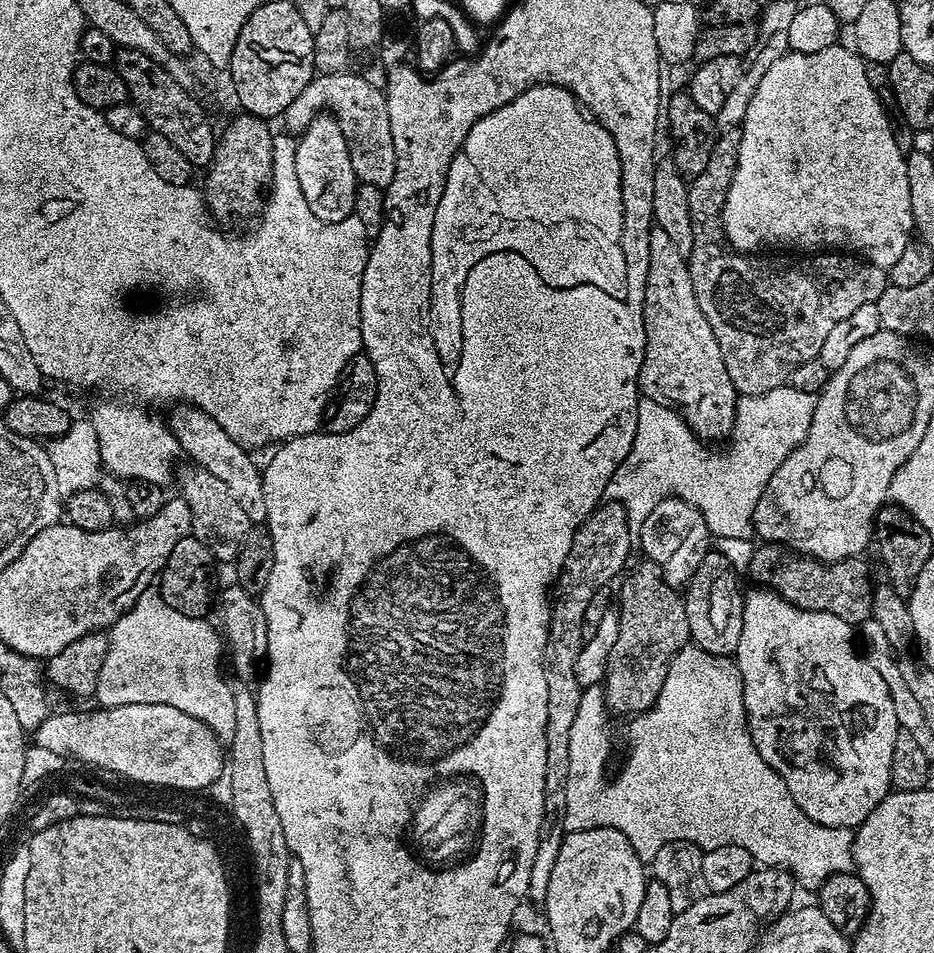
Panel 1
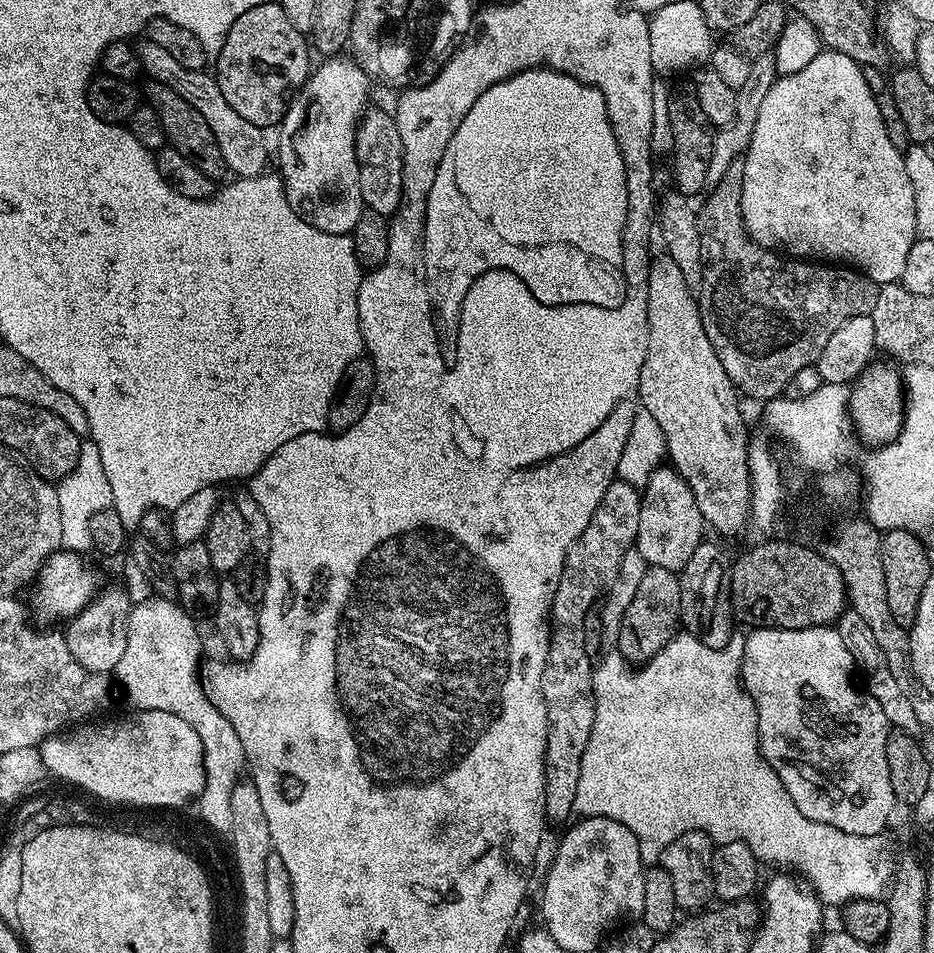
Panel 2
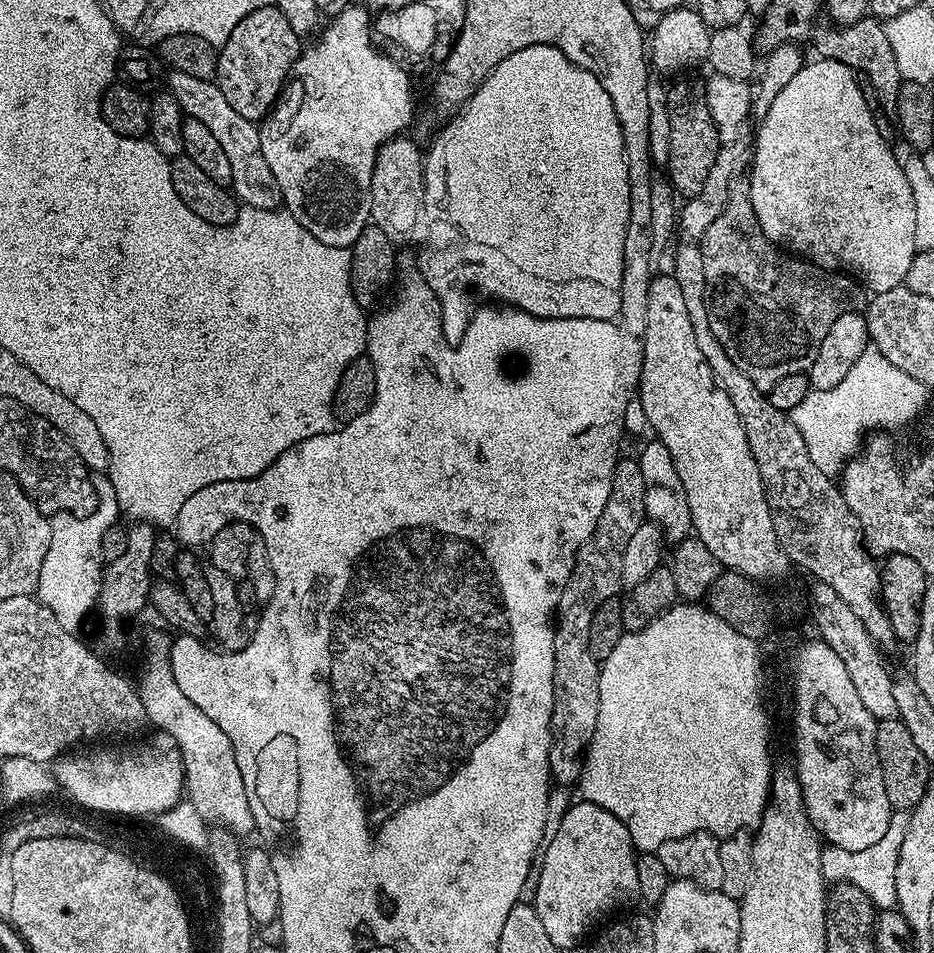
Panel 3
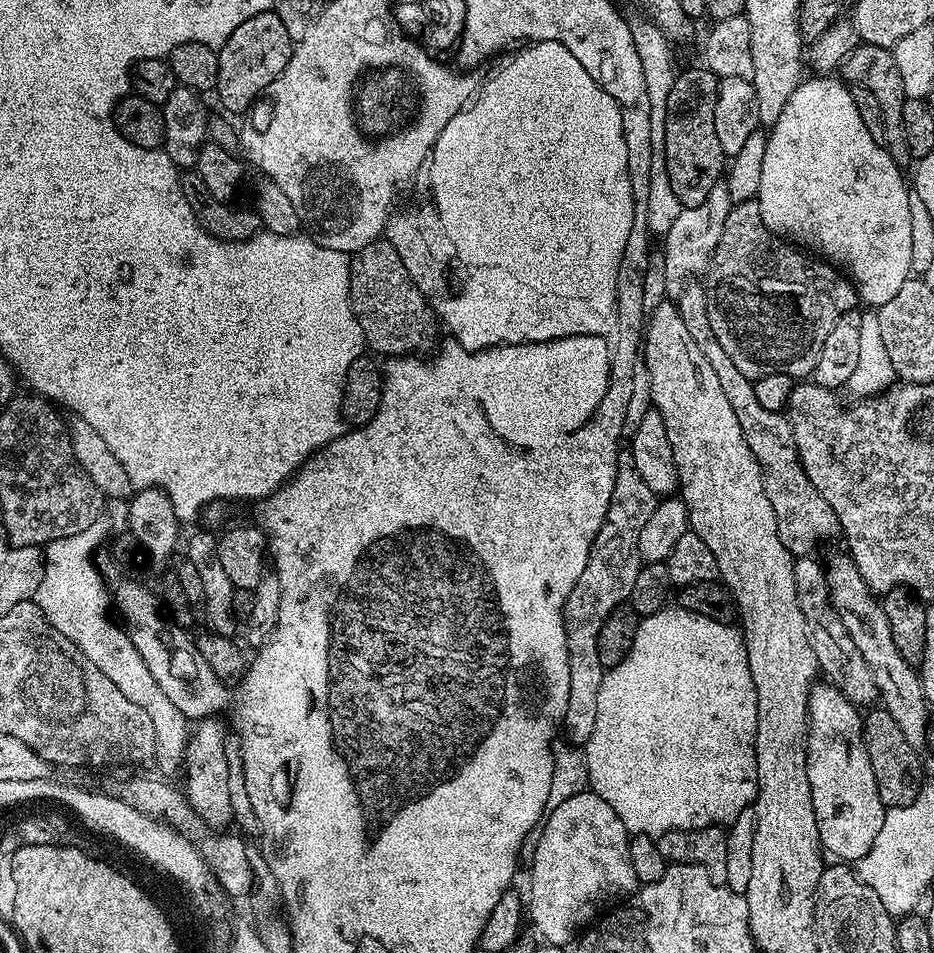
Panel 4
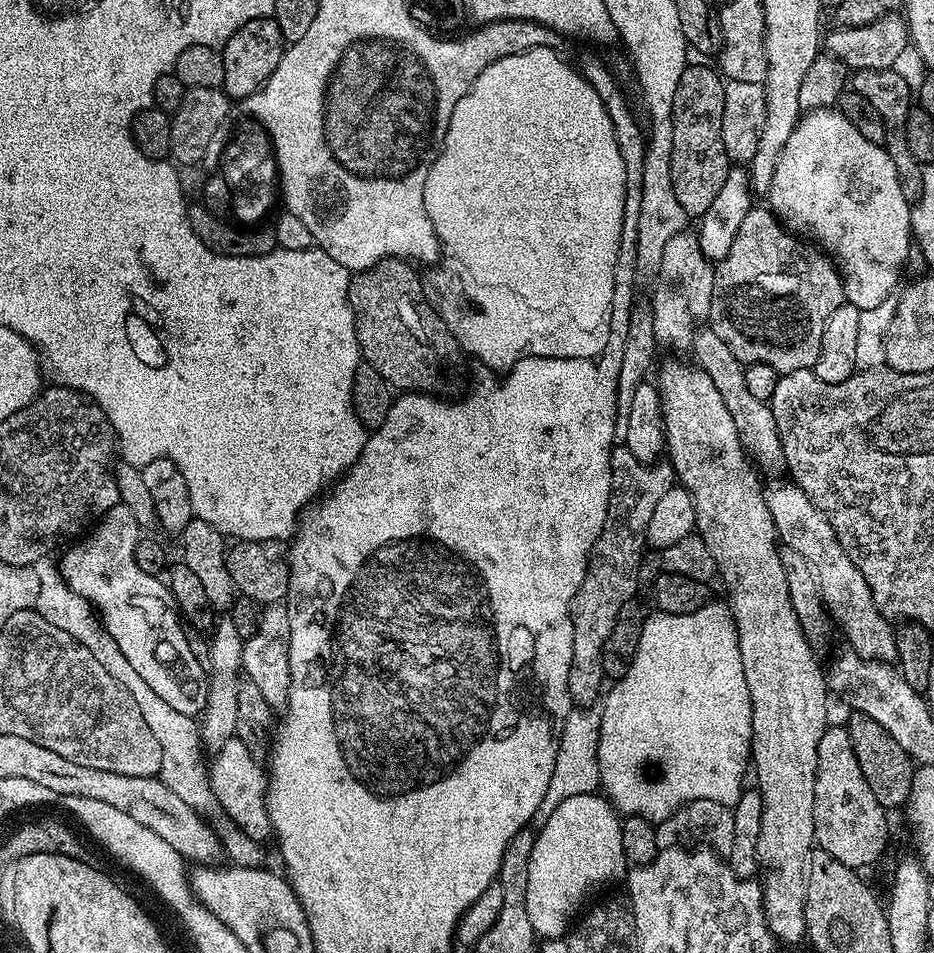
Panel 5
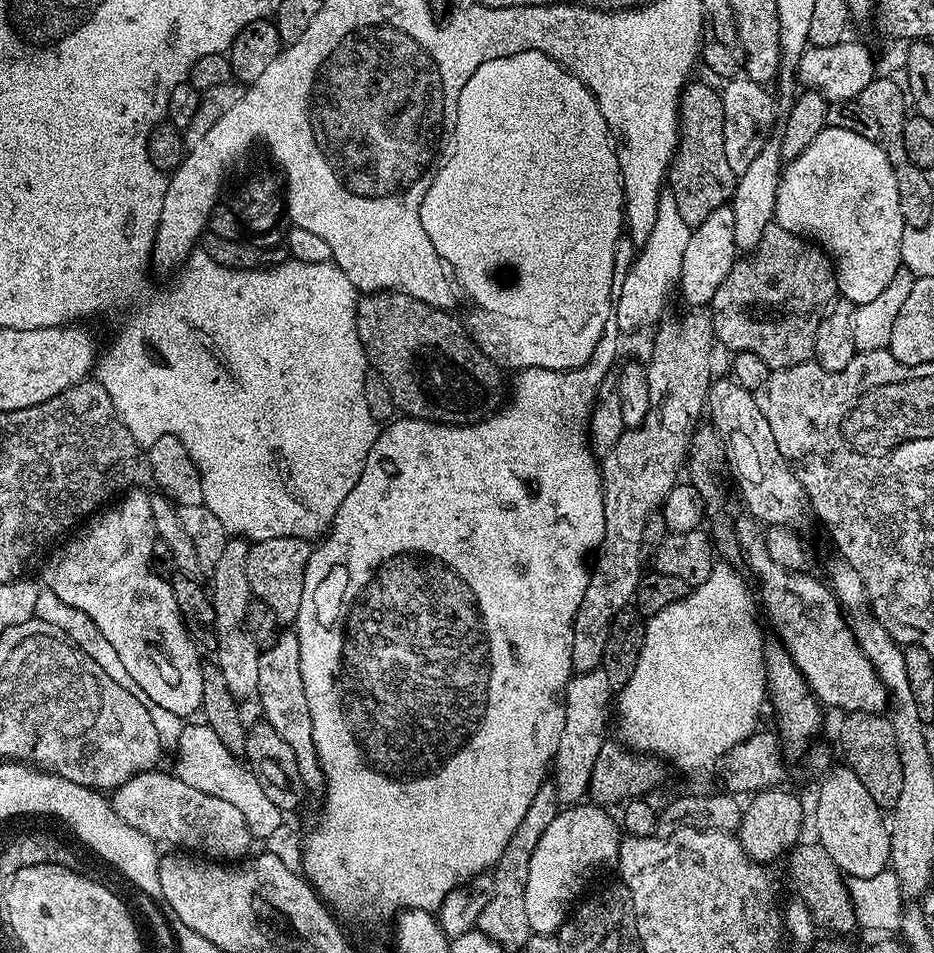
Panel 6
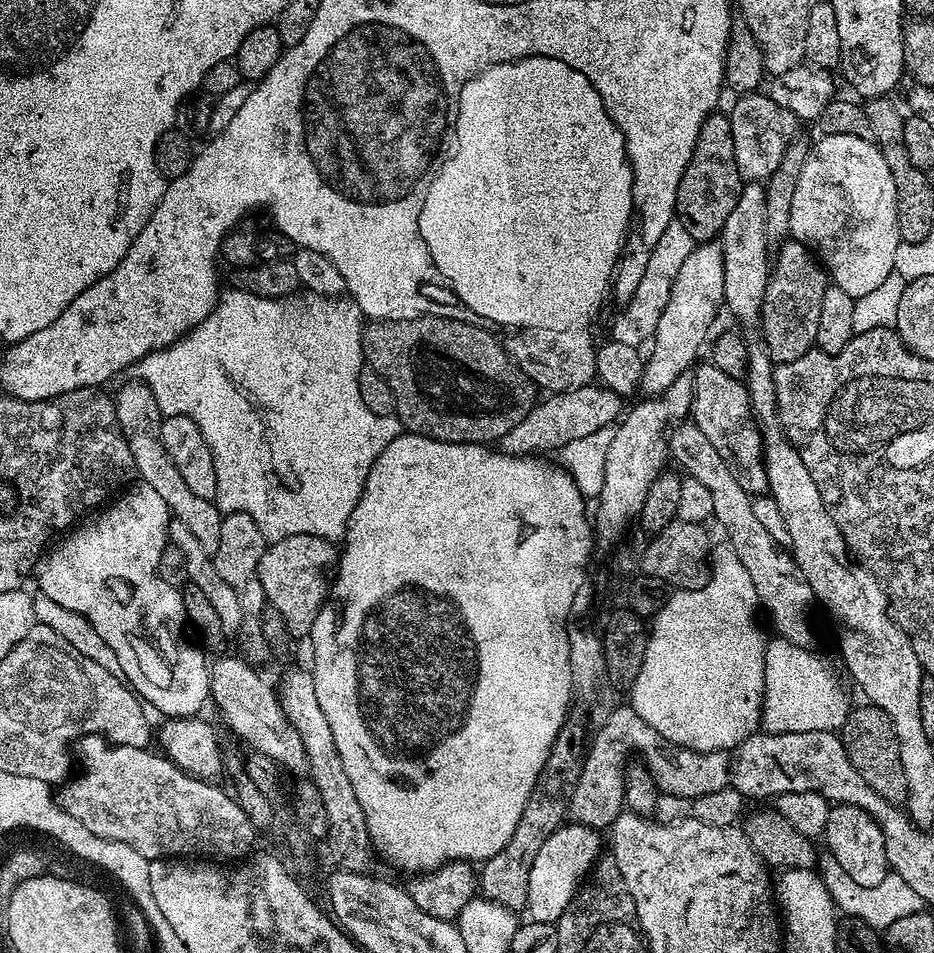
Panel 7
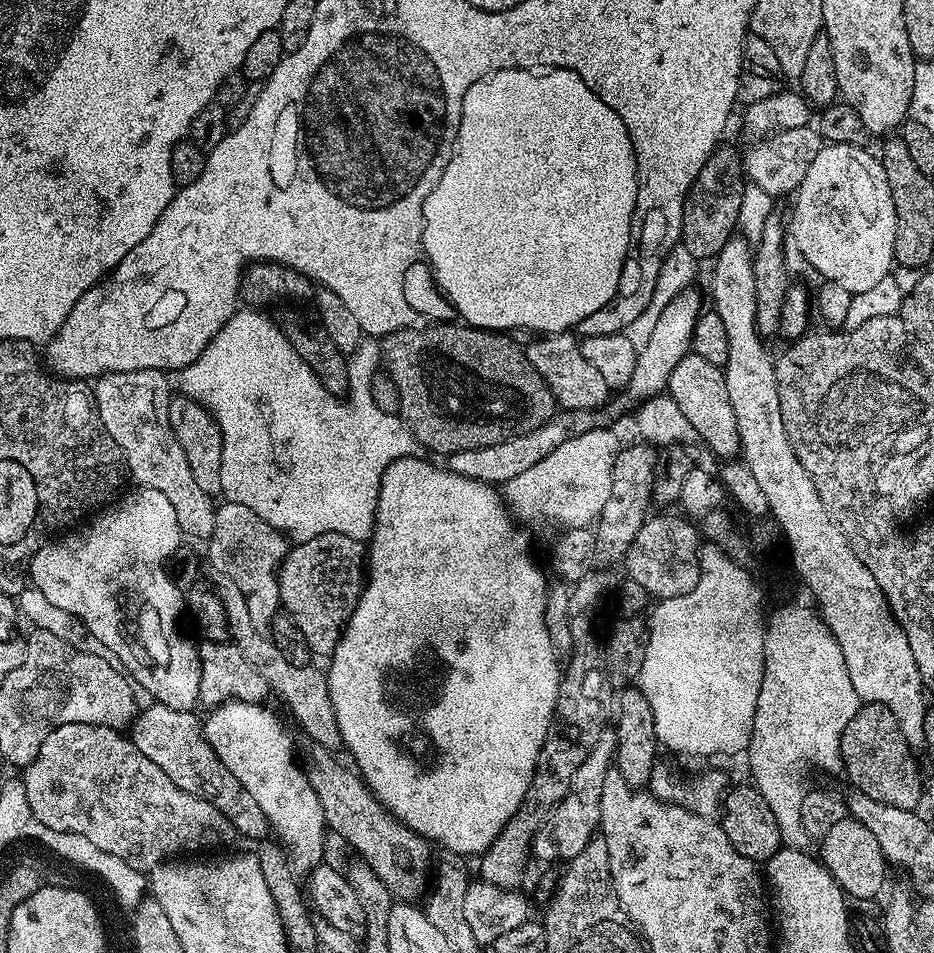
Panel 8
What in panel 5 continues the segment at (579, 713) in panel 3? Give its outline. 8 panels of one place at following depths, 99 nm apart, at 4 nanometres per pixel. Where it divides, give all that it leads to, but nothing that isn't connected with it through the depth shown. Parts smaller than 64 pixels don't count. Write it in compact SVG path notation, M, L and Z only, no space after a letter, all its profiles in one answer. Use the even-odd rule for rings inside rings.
M623 446L613 447L610 466L612 493L604 529L588 555L588 572L582 578L578 594L572 599L574 654L568 693L576 706L592 706L601 699L606 684L602 670L602 646L610 630L614 630L618 610L622 610L622 606L626 606L626 602L637 595L636 588L641 587L640 562L646 555L650 518L654 515L654 506L658 506L662 494L674 487L671 464L657 462L649 467L634 458L634 454L630 454L630 450Z

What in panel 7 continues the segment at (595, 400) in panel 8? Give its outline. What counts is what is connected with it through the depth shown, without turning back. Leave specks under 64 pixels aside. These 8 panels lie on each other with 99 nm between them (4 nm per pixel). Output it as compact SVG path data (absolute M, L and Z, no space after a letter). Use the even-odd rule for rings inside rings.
M535 326L529 328L529 332L520 332L506 340L506 347L512 363L534 381L537 389L544 391L545 388L544 392L548 394L574 391L597 379L597 345L592 344L592 336L584 326L566 330L546 330Z

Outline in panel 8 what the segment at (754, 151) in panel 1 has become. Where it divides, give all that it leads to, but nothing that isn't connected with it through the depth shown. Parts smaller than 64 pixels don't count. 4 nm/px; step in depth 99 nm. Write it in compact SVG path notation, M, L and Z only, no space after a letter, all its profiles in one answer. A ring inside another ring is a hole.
M825 143L818 158L810 162L806 178L802 178L794 193L796 205L792 208L792 224L790 220L791 243L801 251L811 271L815 274L817 272L824 280L838 282L838 286L850 290L853 294L870 290L877 282L882 282L882 278L886 278L893 271L896 259L896 215L890 182L886 182L883 163L877 157L875 160L868 150L858 144Z

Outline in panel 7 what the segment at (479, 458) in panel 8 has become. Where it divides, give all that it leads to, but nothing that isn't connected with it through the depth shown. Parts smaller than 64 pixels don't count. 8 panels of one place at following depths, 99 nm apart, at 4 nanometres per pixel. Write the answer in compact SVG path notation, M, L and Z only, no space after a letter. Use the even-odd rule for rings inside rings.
M705 241L692 249L684 265L678 270L673 289L670 290L670 301L666 302L666 307L662 310L662 316L658 318L658 326L655 327L655 334L650 341L652 350L645 359L640 379L639 389L643 395L653 397L665 392L671 382L685 375L695 363L694 358L702 348L718 310L723 309L723 257L719 241ZM590 383L586 387L575 388L574 391L557 392L541 399L530 414L526 416L512 430L508 431L498 442L499 449L510 456L529 456L537 454L546 454L548 450L559 451L568 443L581 439L593 432L609 426L611 427L623 413L623 397L615 394L614 391L601 384Z

